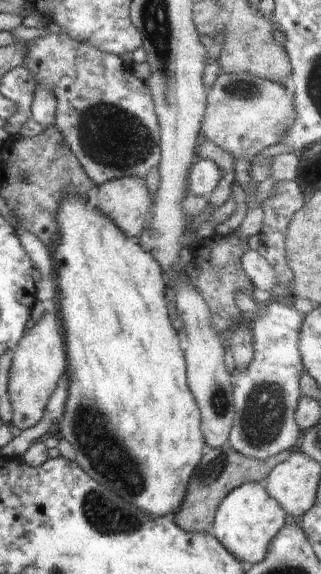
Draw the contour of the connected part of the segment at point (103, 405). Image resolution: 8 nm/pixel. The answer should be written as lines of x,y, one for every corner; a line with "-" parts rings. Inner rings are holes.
68,193
60,202
57,210
57,223
59,226
58,246
52,256
54,258
56,286
59,292
58,316
65,342
65,355
67,356
68,400
65,402
63,415
58,420
60,432
72,448
78,452
75,461
88,473
91,479
102,482
103,487
109,488
114,496
119,494
130,504
141,508
141,511
150,512
152,516
172,515
181,505
186,489
195,468
198,466
204,451
207,449
201,430
201,412
194,402
191,390
186,384
186,364
184,352
178,344
178,334
172,328
169,302
167,301
167,284
163,278
158,261
146,252
137,242
128,240
127,236
108,218
98,207
88,205
87,196

